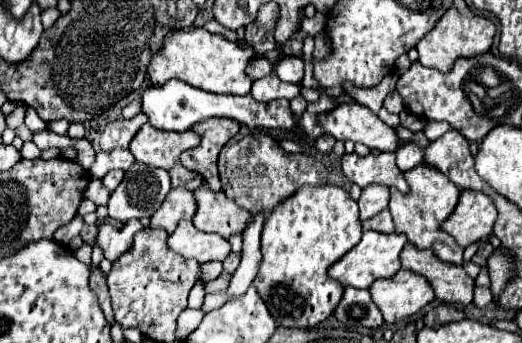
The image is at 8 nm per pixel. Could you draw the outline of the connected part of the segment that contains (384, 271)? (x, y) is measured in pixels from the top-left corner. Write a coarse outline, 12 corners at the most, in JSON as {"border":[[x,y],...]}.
{"border":[[364,232],[330,266],[342,286],[370,288],[400,266],[404,234]]}

